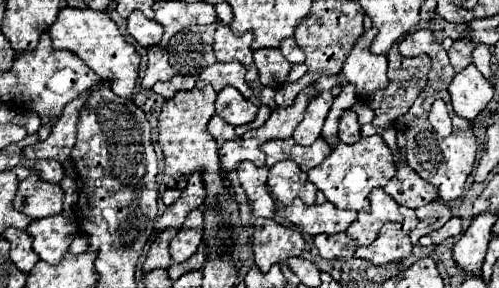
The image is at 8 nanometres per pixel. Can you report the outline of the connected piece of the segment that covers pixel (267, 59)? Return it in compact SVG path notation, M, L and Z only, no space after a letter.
M257 49L253 51L253 61L259 69L261 85L271 89L279 89L291 71L291 63L281 55L279 49Z

